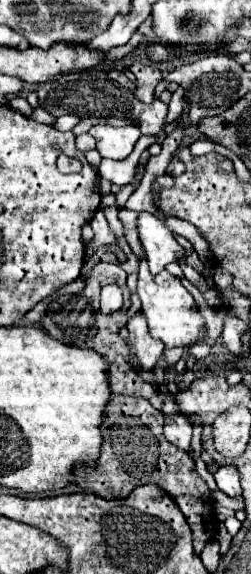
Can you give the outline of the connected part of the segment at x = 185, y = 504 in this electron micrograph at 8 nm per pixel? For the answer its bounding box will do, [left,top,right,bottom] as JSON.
[74,396,218,554]

